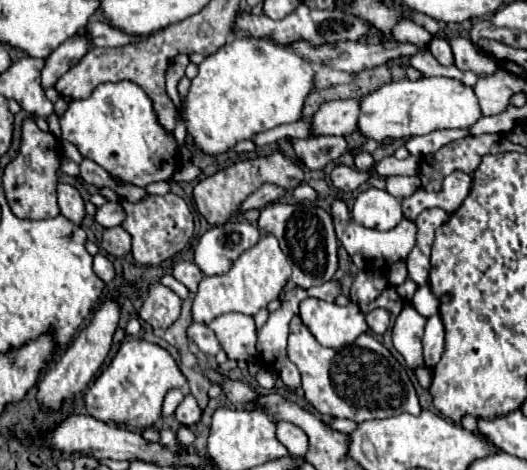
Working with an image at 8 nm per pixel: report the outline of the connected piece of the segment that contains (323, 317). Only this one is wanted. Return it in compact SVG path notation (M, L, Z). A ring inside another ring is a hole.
M306 298L300 304L300 318L314 338L328 348L352 344L360 334L368 332L362 310L350 302L348 306Z

